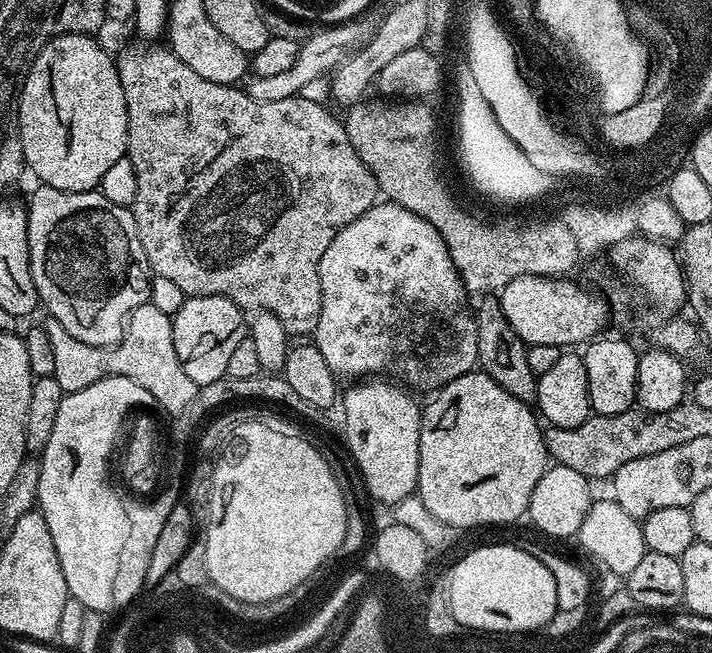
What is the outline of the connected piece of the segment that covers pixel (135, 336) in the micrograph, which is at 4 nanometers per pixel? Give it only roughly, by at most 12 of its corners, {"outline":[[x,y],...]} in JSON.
{"outline":[[138,306],[112,348],[49,319],[52,377],[64,393],[125,376],[169,414],[198,385],[174,350],[172,317]]}

